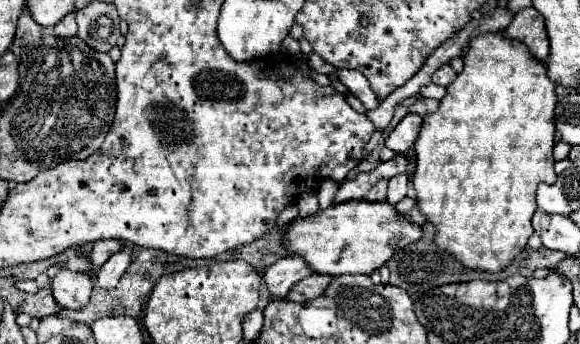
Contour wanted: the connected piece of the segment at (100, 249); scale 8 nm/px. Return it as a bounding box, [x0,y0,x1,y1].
[91,239,123,269]

